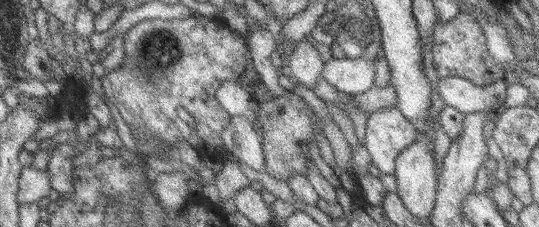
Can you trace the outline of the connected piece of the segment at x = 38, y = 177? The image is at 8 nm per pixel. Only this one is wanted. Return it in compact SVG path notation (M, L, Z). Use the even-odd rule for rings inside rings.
M30 166L20 168L16 203L19 206L27 203L36 203L47 196L50 188L49 177L47 177L45 171L39 171Z

